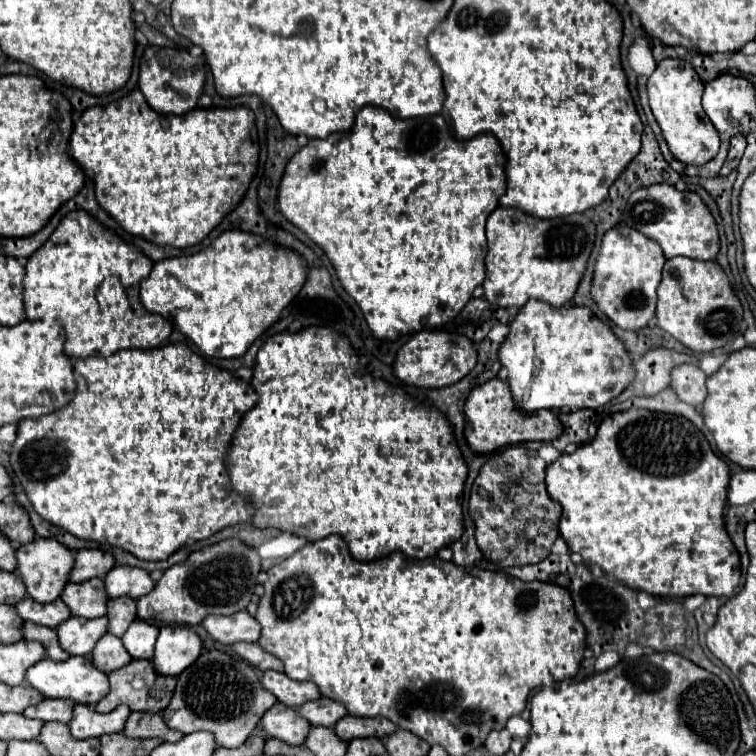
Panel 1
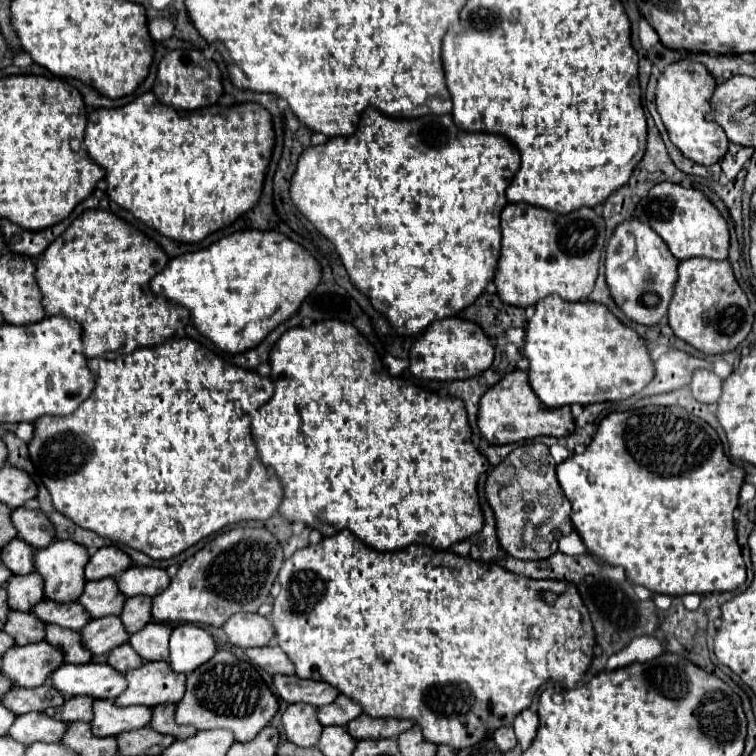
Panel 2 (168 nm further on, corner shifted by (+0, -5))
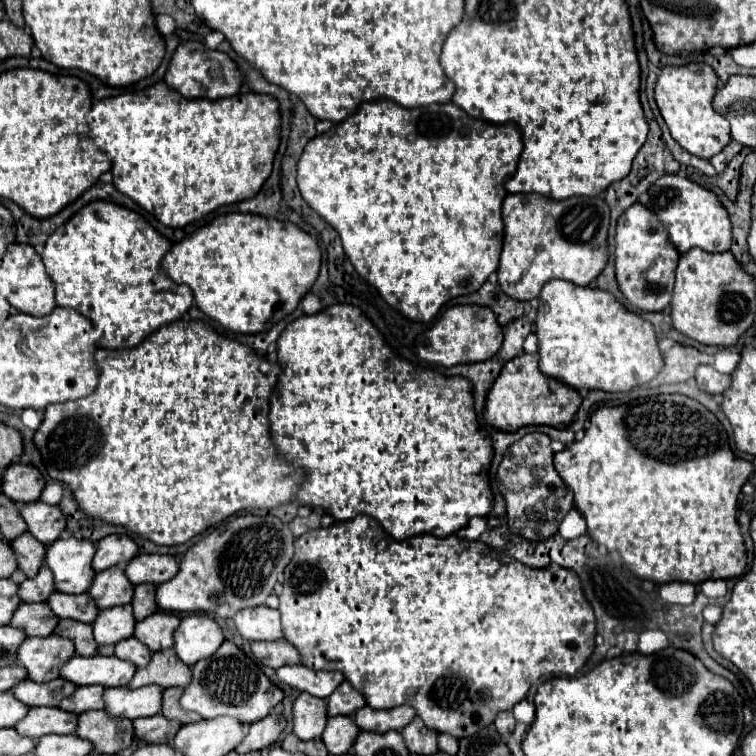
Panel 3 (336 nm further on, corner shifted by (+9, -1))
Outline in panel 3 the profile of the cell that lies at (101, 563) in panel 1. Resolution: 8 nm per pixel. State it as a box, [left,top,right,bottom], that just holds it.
[93,536,137,572]

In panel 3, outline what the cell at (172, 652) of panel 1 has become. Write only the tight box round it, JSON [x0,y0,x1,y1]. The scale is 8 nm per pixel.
[175,614,223,666]

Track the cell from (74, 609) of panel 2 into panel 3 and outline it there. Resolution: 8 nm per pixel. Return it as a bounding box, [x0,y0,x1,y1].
[47,592,99,624]

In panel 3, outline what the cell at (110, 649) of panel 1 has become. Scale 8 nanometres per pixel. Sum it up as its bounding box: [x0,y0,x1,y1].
[115,638,153,666]

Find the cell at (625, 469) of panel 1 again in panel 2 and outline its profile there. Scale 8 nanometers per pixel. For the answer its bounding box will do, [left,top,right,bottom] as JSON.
[556,406,746,596]

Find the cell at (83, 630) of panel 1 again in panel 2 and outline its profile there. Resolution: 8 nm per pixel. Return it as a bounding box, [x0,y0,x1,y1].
[80,616,130,654]

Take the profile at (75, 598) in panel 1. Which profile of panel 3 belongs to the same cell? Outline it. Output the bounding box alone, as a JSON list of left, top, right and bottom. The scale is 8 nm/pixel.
[89,566,135,608]

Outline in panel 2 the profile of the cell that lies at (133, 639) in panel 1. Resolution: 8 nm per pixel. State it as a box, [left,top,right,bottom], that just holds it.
[128,622,172,662]

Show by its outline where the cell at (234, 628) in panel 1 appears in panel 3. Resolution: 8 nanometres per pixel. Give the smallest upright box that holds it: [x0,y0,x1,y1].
[233,606,283,640]

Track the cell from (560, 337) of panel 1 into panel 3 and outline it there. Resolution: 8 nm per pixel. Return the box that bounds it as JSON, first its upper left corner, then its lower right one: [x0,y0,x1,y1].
[535,280,663,392]

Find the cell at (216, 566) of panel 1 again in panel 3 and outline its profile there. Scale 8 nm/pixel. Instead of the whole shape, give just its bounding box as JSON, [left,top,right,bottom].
[157,516,295,618]

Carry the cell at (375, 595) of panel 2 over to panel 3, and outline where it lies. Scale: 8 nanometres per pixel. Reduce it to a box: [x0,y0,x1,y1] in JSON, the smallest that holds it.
[279,516,595,738]

